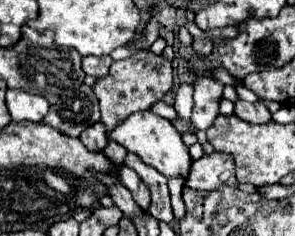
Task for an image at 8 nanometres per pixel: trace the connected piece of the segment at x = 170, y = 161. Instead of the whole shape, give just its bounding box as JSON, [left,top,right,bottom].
[108,110,192,178]

